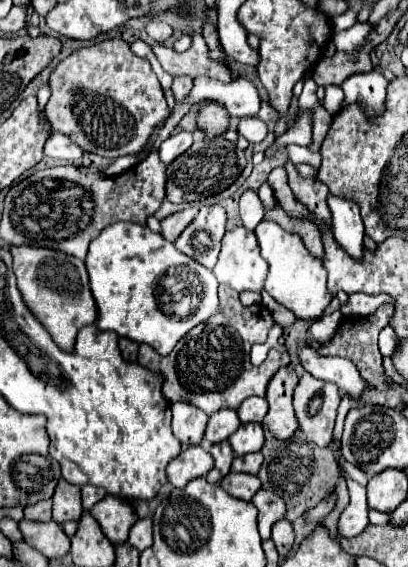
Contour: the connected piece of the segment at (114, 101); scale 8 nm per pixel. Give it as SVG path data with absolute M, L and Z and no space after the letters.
M106 39L74 51L54 67L48 83L52 97L44 109L54 131L68 135L82 151L100 157L118 159L140 153L156 125L170 115L150 63L136 57L122 39Z

